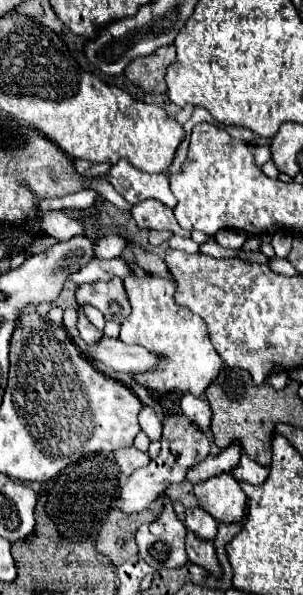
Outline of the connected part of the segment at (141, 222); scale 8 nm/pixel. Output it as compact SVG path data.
M143 200L143 202L139 202L131 208L131 214L133 214L139 228L169 230L169 232L173 232L177 236L183 236L183 238L191 236L187 230L183 230L177 224L173 210L167 208L165 204L161 204L159 200Z

